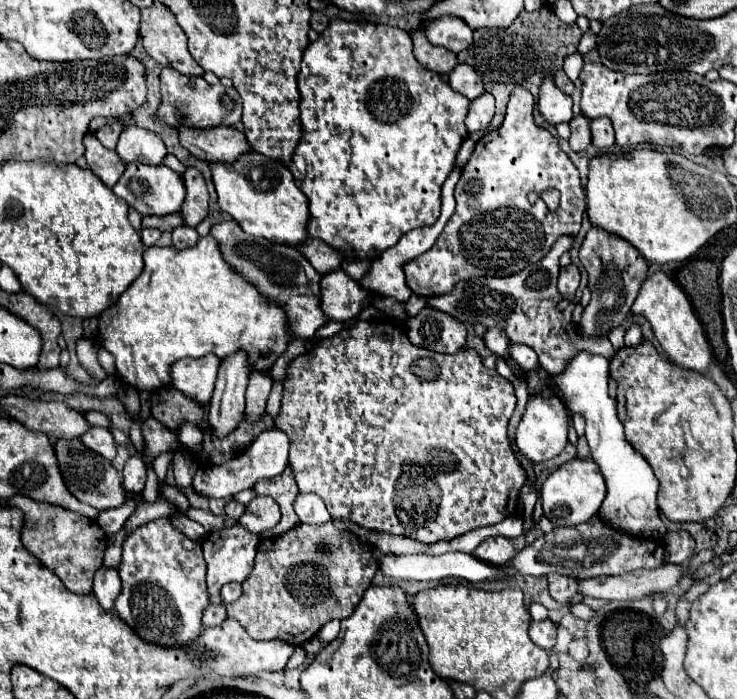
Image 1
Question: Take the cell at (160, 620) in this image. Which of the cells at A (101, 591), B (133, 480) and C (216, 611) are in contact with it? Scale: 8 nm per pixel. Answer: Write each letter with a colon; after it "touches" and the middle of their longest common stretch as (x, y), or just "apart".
A: touches (120, 587)
B: apart
C: touches (202, 615)

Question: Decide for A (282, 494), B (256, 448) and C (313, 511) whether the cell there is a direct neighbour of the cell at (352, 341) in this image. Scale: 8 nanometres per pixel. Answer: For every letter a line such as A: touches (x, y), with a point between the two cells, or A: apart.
A: touches (294, 477)
B: touches (289, 441)
C: touches (321, 499)

